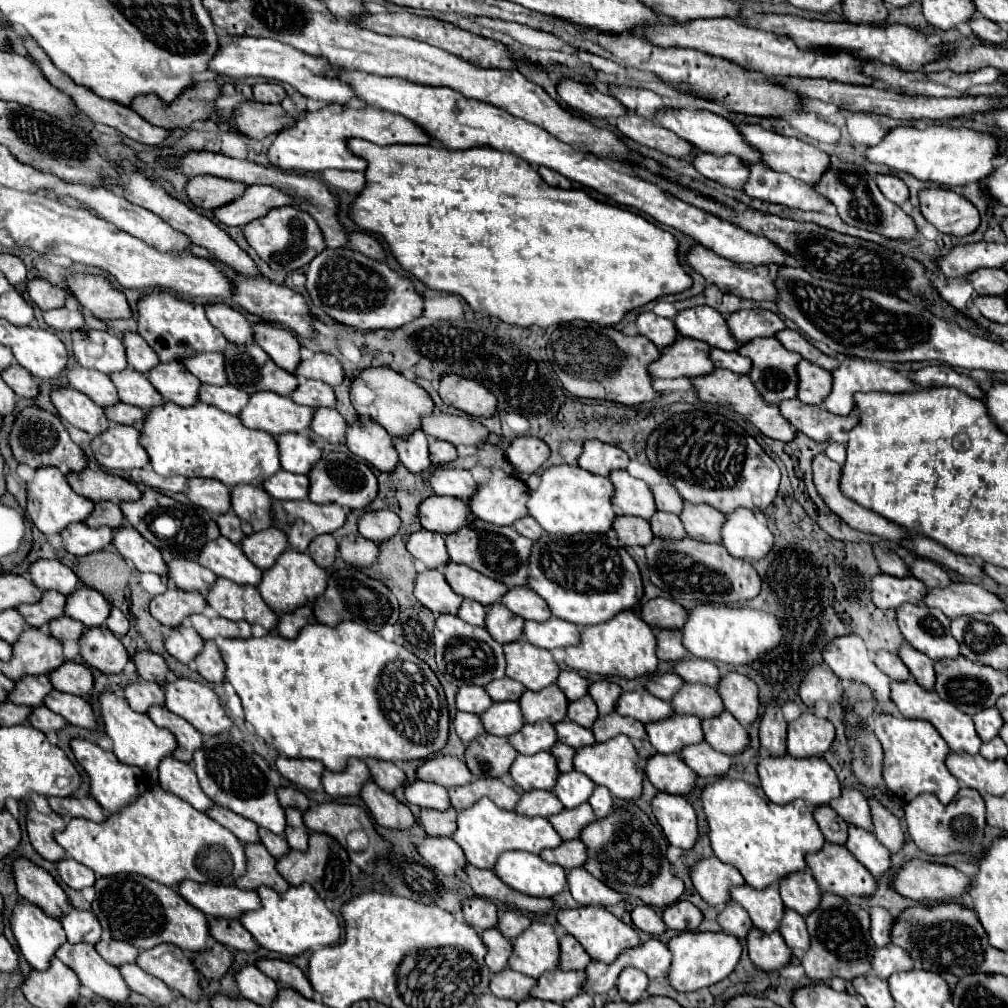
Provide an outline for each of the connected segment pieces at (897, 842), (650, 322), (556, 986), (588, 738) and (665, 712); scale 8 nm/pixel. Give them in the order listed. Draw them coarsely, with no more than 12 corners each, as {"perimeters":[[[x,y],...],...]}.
{"perimeters":[[[870,801],[874,835],[890,851],[906,845],[900,821]],[[652,311],[636,317],[638,333],[658,349],[678,337],[674,321]],[[552,971],[532,995],[564,1003],[584,991],[586,971]],[[572,721],[554,725],[560,743],[574,749],[594,745],[590,729]],[[622,693],[616,713],[654,723],[674,715],[650,693]]]}

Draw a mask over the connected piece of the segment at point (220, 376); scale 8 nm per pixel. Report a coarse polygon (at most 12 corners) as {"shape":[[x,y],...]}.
{"shape":[[222,353],[182,359],[202,383],[228,385]]}

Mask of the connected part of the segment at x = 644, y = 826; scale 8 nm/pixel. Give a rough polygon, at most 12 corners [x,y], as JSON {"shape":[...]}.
{"shape":[[636,805],[582,829],[584,869],[614,891],[668,907],[660,825]]}

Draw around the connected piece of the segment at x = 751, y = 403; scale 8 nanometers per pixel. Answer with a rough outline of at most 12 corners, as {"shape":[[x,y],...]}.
{"shape":[[726,369],[690,379],[696,397],[744,415],[766,437],[794,427],[766,403],[748,375]]}

